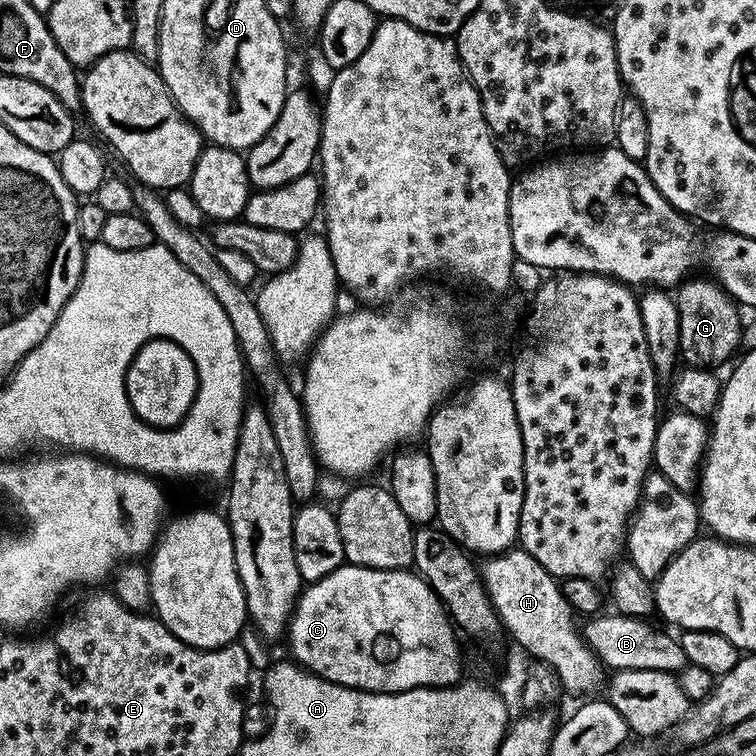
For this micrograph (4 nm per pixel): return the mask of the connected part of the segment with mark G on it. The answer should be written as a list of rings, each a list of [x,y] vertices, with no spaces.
[[[690,278],[679,285],[674,299],[679,312],[679,346],[681,361],[691,368],[713,369],[726,361],[736,350],[739,351],[744,320],[741,320],[739,307],[731,296],[715,281],[708,278]]]

